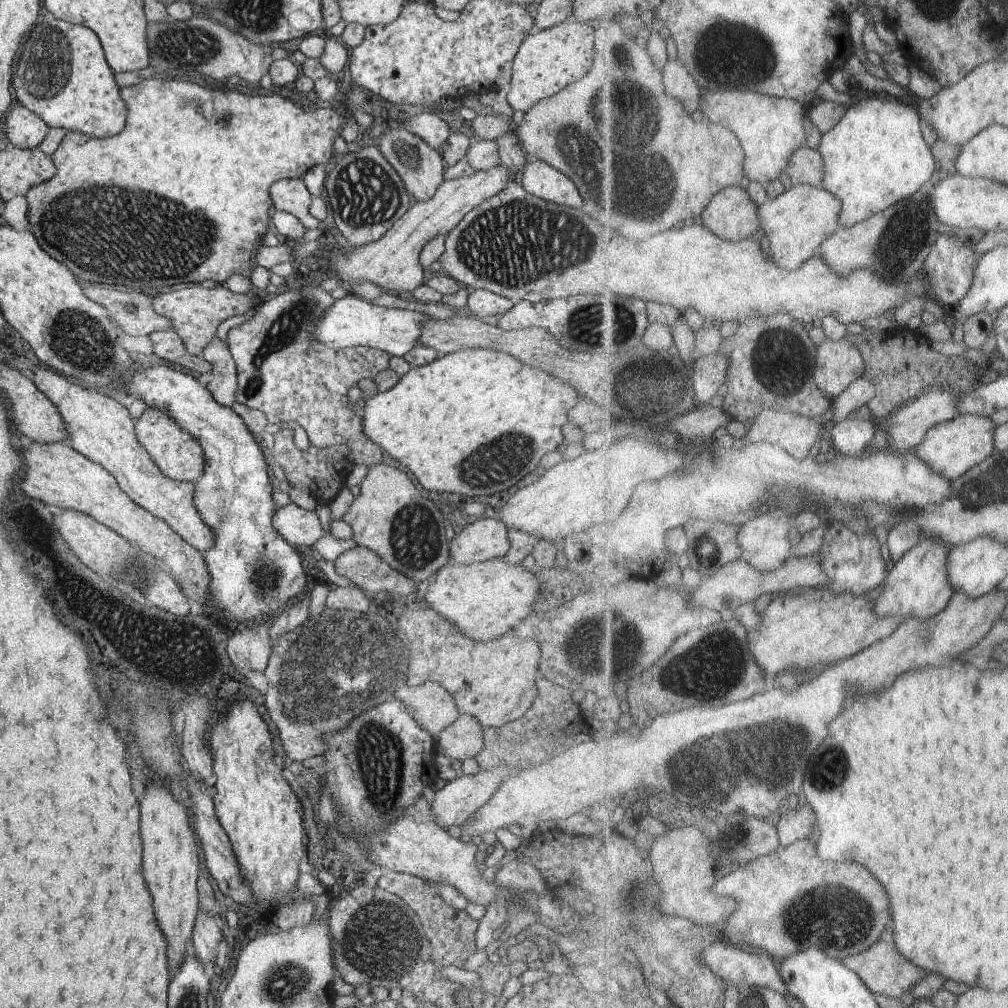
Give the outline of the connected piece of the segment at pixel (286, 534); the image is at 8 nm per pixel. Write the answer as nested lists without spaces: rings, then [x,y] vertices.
[[[294,503],[277,509],[272,522],[278,534],[297,549],[314,546],[324,534],[316,510],[304,510]]]

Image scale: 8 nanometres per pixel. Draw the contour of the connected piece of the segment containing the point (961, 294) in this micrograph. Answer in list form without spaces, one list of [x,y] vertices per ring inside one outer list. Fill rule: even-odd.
[[[942,236],[924,268],[932,278],[934,288],[931,296],[937,299],[941,305],[945,303],[957,307],[970,294],[980,261],[981,258],[978,258],[975,248],[966,248],[964,242],[960,242],[954,236]]]

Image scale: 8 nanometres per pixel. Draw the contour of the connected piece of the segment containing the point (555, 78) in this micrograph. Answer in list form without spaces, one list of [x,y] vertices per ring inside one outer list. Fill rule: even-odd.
[[[570,18],[552,28],[530,33],[518,48],[507,87],[508,104],[513,110],[528,112],[534,104],[558,94],[572,82],[590,72],[595,48],[596,24]]]

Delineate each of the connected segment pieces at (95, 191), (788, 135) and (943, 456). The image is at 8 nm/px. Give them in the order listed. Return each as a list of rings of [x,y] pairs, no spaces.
[[[157,75],[150,79],[142,79],[132,87],[121,88],[120,96],[125,100],[128,110],[128,120],[126,120],[124,130],[116,136],[104,139],[92,138],[78,131],[68,132],[58,146],[58,150],[51,156],[56,164],[56,174],[50,180],[32,186],[25,197],[28,200],[28,220],[32,224],[31,233],[36,236],[36,240],[44,252],[50,254],[54,260],[62,262],[78,278],[84,278],[90,282],[132,286],[134,290],[162,288],[162,286],[173,286],[182,282],[201,283],[204,280],[214,280],[217,284],[225,285],[226,280],[236,273],[244,273],[245,276],[250,277],[250,266],[253,266],[250,260],[262,245],[261,240],[270,228],[268,211],[273,204],[269,192],[270,186],[279,180],[303,180],[306,172],[318,164],[331,165],[336,136],[342,134],[342,122],[345,121],[347,124],[346,118],[342,118],[342,114],[339,114],[334,108],[320,106],[321,108],[312,108],[316,110],[309,110],[278,94],[249,96],[234,87],[231,90],[226,88],[208,90],[202,84],[178,79],[163,80]]]
[[[734,90],[734,92],[708,91],[702,95],[702,112],[706,114],[711,122],[724,124],[740,135],[740,138],[746,148],[746,174],[751,181],[762,181],[769,184],[772,181],[778,180],[784,172],[786,173],[792,158],[796,156],[798,150],[806,147],[809,141],[809,134],[806,126],[806,119],[811,116],[813,106],[806,105],[796,98],[786,98],[776,95],[768,95],[764,93],[758,94],[756,91],[750,90]]]
[[[970,413],[960,415],[950,422],[939,424],[930,430],[926,440],[916,451],[920,454],[920,458],[926,460],[936,472],[940,472],[946,478],[954,481],[996,454],[996,432],[1000,426],[991,417]]]

